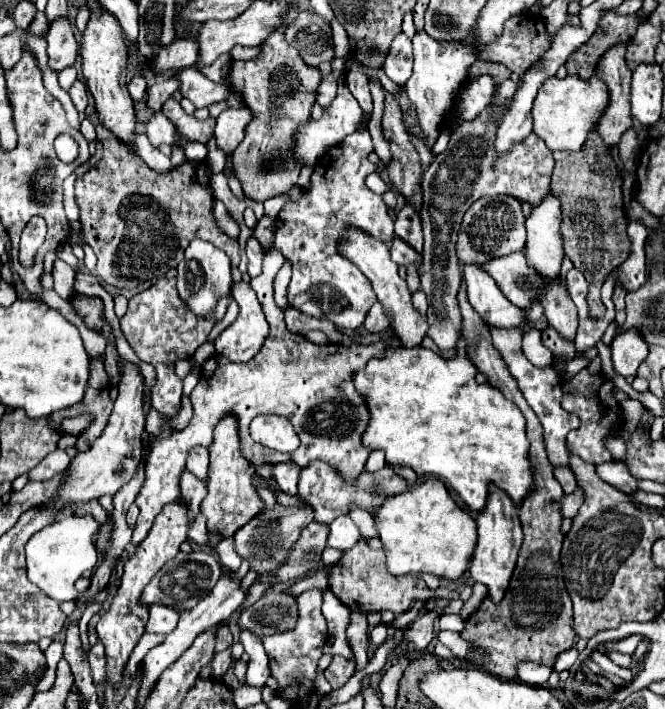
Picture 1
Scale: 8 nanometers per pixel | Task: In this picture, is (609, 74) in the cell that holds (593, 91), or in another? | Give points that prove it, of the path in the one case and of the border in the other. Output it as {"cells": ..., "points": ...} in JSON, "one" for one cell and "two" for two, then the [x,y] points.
{"cells":"two","points":[[595,75],[597,75],[599,81],[602,81],[603,85],[606,85],[607,88],[607,106],[601,113],[597,125]]}

